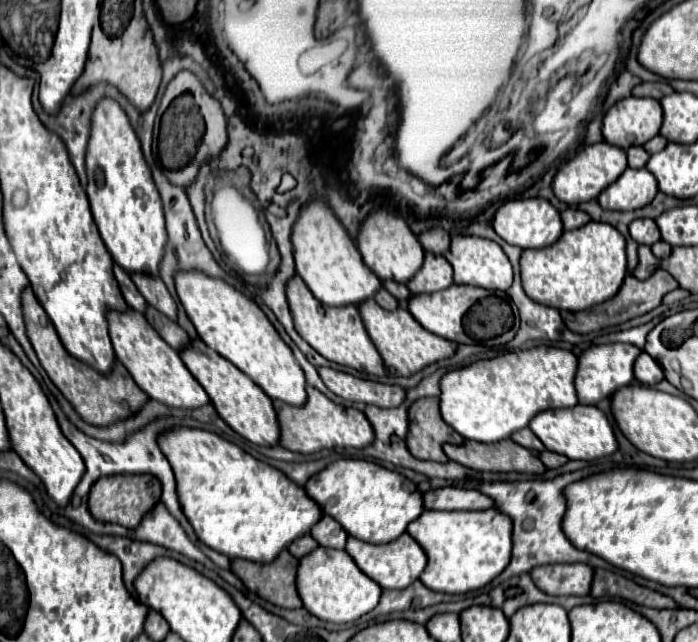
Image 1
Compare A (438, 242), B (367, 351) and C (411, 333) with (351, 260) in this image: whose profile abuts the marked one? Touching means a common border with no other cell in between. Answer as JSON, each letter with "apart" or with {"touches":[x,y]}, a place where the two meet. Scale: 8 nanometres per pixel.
{"A":"apart","B":{"touches":[317,298]},"C":{"touches":[365,300]}}

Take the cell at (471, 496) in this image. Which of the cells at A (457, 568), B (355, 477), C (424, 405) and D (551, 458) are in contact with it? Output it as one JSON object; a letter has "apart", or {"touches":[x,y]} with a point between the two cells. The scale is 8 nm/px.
{"A":{"touches":[459,509]},"B":{"touches":[423,502]},"C":"apart","D":"apart"}

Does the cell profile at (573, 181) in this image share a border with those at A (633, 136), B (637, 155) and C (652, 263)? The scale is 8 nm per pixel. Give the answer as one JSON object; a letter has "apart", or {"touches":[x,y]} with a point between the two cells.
{"A":{"touches":[614,145]},"B":{"touches":[626,158]},"C":"apart"}

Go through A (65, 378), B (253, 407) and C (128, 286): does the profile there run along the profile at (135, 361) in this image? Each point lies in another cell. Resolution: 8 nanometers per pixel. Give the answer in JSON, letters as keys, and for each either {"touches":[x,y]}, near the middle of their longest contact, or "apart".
{"A":{"touches":[132,377]},"B":{"touches":[193,376]},"C":{"touches":[136,309]}}

